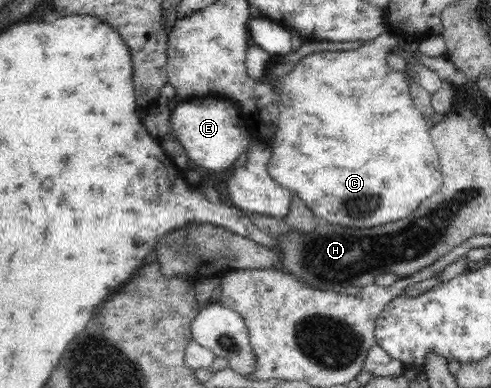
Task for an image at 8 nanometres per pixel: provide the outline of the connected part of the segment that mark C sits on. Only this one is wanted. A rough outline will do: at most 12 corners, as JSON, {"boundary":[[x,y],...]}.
{"boundary":[[385,29],[280,77],[267,174],[321,222],[444,185]]}

